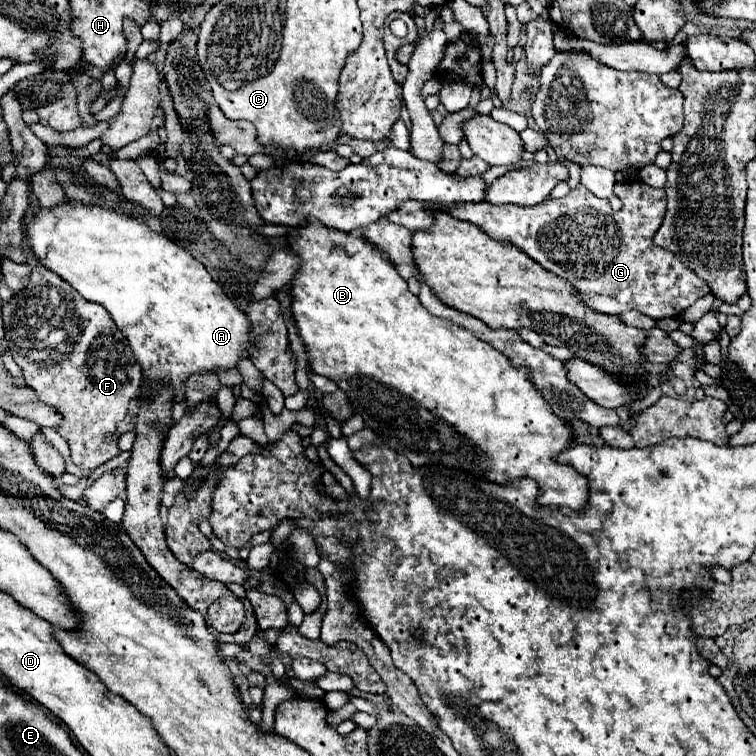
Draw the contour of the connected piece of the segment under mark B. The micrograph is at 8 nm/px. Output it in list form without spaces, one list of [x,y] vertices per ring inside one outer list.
[[[310,219],[308,225],[298,227],[296,233],[288,233],[286,237],[288,237],[288,249],[300,257],[300,269],[296,271],[296,275],[290,281],[290,293],[292,293],[290,295],[292,297],[290,315],[296,323],[296,329],[298,329],[298,335],[304,343],[304,347],[308,351],[308,363],[316,375],[322,375],[322,377],[336,381],[336,385],[348,395],[354,411],[358,411],[364,417],[366,427],[370,427],[384,443],[388,443],[400,455],[406,455],[408,461],[412,463],[412,467],[420,467],[428,461],[442,461],[446,465],[454,465],[454,467],[464,469],[476,477],[496,481],[496,483],[504,483],[504,481],[508,483],[512,479],[530,477],[542,489],[542,495],[538,497],[540,505],[570,507],[574,511],[580,511],[580,507],[588,499],[588,481],[584,481],[584,475],[574,471],[574,467],[558,465],[554,461],[556,453],[564,451],[564,447],[570,447],[570,435],[572,435],[570,427],[566,425],[566,421],[552,415],[552,409],[548,407],[548,403],[544,403],[544,399],[540,399],[536,395],[532,383],[528,381],[528,369],[512,367],[512,363],[508,363],[508,357],[504,357],[500,351],[496,351],[490,343],[476,339],[468,329],[464,329],[464,327],[460,327],[448,319],[440,319],[440,317],[430,315],[420,305],[418,297],[408,291],[406,281],[398,275],[392,261],[386,259],[384,253],[366,237],[362,237],[362,235],[356,237],[352,233],[344,233],[344,231],[336,231],[332,227],[324,227],[322,223],[316,223],[316,219]]]

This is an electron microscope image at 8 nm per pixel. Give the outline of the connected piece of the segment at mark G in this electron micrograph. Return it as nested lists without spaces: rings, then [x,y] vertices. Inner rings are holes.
[[[630,181],[614,187],[622,209],[614,213],[608,199],[594,197],[584,185],[578,185],[562,199],[548,199],[536,207],[478,203],[452,207],[450,215],[474,223],[488,237],[510,243],[540,263],[546,271],[572,283],[582,295],[582,303],[598,313],[640,311],[652,319],[676,317],[696,299],[708,295],[708,285],[696,279],[676,255],[652,245],[664,211],[664,189],[654,189],[642,181]]]

